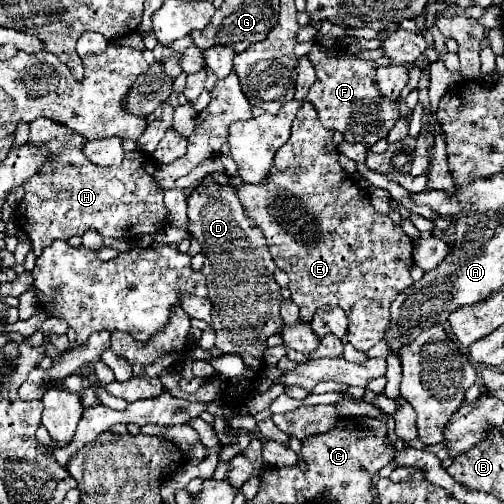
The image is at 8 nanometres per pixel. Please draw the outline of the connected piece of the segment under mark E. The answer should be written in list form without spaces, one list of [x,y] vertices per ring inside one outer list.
[[[304,101],[300,107],[292,123],[290,139],[276,151],[272,177],[258,185],[240,185],[238,197],[248,217],[262,229],[276,267],[290,277],[288,289],[292,301],[300,307],[300,319],[310,323],[322,301],[326,301],[326,305],[340,305],[348,317],[348,343],[358,351],[368,351],[378,343],[388,329],[392,301],[402,289],[414,283],[410,277],[410,269],[414,267],[414,245],[398,223],[372,207],[368,189],[360,187],[356,179],[340,167],[338,149],[332,143],[332,131],[322,127],[314,105]]]

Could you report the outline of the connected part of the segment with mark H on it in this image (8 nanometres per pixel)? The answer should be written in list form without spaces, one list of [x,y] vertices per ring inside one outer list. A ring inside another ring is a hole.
[[[36,119],[30,123],[30,143],[44,145],[52,153],[52,157],[48,157],[48,161],[40,167],[40,173],[30,177],[22,185],[26,195],[16,207],[18,227],[22,227],[22,231],[32,241],[32,253],[36,257],[40,257],[42,249],[48,247],[52,241],[56,241],[56,239],[68,241],[70,237],[82,235],[88,229],[98,231],[102,237],[136,239],[138,231],[140,231],[140,235],[158,233],[168,225],[166,209],[164,209],[164,201],[162,201],[164,195],[158,189],[156,179],[154,179],[156,165],[154,165],[152,157],[148,157],[146,153],[142,153],[142,151],[126,153],[120,167],[98,167],[84,157],[82,149],[86,145],[86,139],[80,137],[80,133],[68,129],[66,125],[56,125],[56,121],[48,121],[48,119]]]

